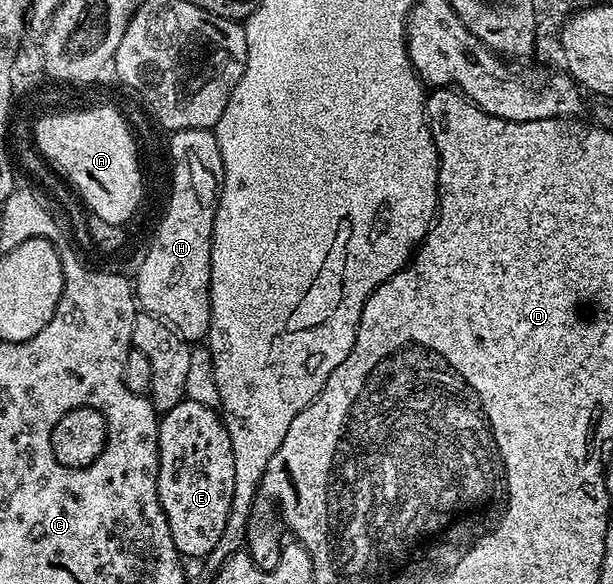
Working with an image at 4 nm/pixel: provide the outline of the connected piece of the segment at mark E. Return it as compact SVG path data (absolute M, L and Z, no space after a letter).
M185 400L179 402L174 408L163 411L158 432L158 500L162 504L162 512L166 512L166 524L170 524L170 540L174 540L174 548L178 548L181 556L188 560L191 558L203 560L210 552L214 551L218 540L221 539L222 532L225 531L226 518L230 513L230 508L236 502L236 484L234 448L230 448L230 436L224 427L223 417L213 407Z

